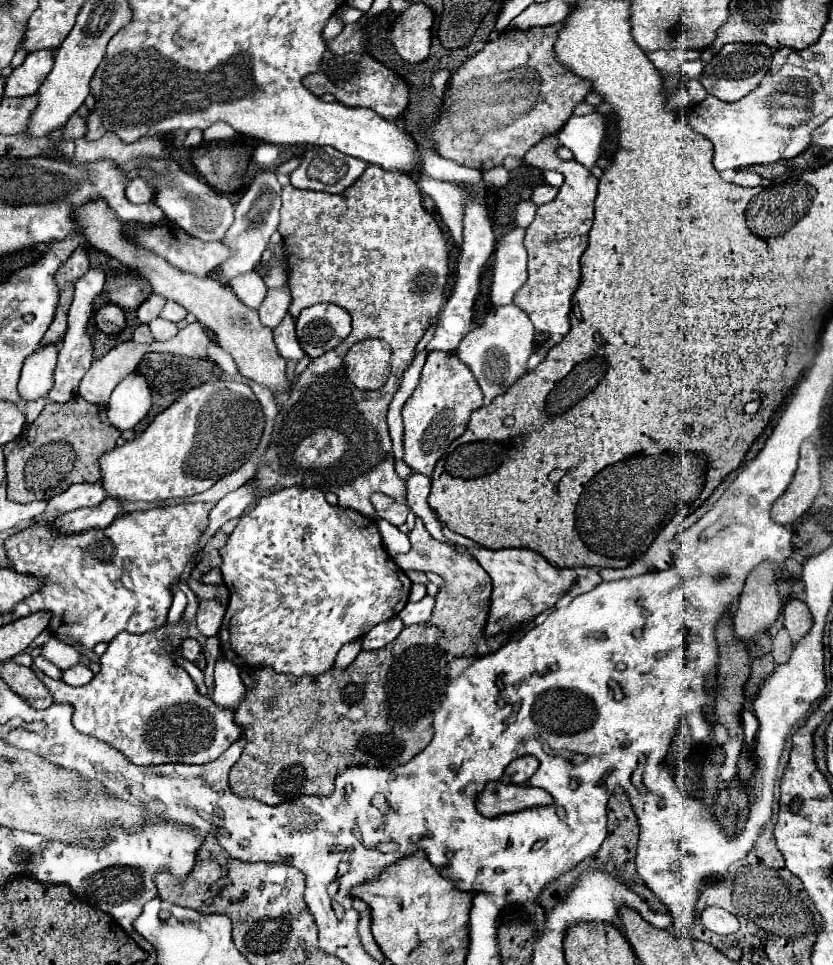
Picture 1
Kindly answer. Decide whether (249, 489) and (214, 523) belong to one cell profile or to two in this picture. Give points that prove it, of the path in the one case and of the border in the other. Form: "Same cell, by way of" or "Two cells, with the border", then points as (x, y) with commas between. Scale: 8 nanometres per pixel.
Same cell, by way of (217, 513)

